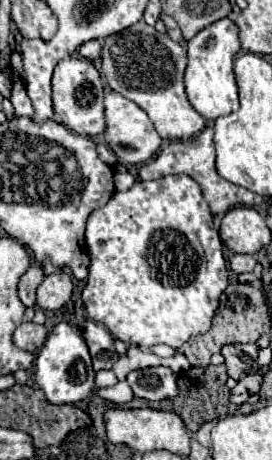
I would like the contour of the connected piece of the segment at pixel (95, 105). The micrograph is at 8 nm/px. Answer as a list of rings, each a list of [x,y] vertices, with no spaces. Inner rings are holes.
[[[68,57],[62,59],[52,77],[52,101],[54,101],[54,115],[62,125],[66,125],[70,131],[86,137],[96,137],[106,129],[104,123],[104,87],[100,73],[94,69],[92,61]]]

